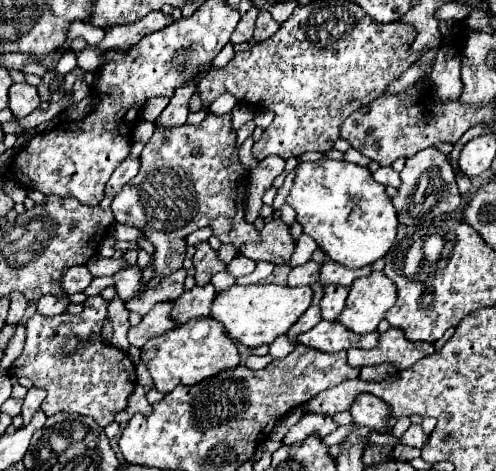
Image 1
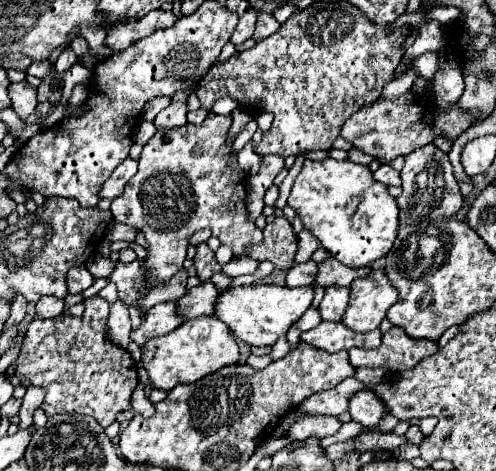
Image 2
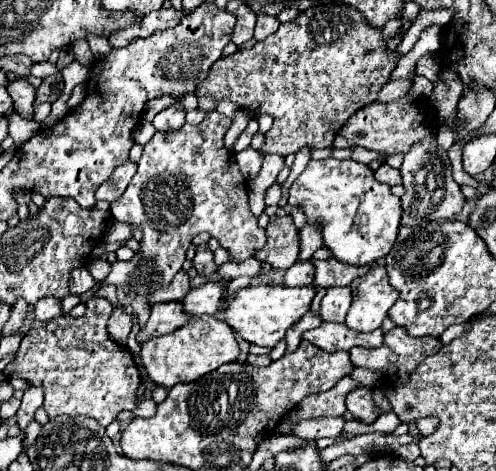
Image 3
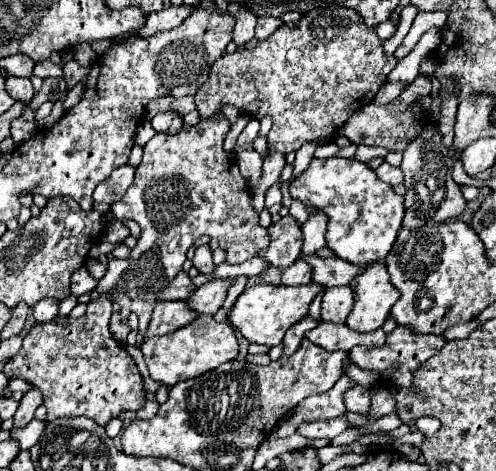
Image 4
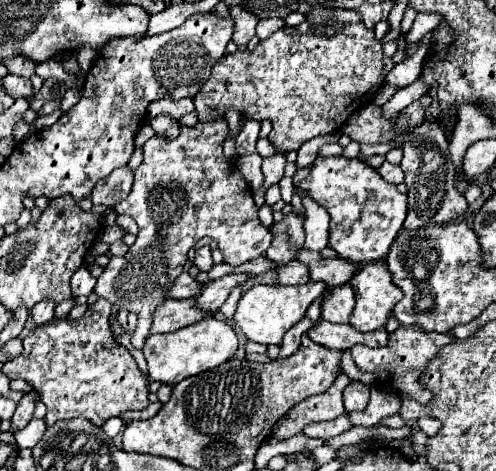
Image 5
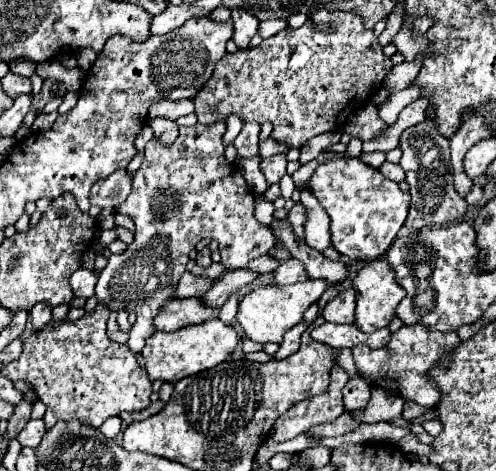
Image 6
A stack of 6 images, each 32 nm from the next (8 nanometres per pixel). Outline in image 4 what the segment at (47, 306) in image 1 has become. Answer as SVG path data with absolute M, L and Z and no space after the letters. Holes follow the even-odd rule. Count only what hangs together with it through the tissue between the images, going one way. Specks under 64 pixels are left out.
M44 298L40 300L34 308L32 308L32 314L34 314L34 320L36 322L48 322L52 318L58 316L58 300L52 300L52 298Z

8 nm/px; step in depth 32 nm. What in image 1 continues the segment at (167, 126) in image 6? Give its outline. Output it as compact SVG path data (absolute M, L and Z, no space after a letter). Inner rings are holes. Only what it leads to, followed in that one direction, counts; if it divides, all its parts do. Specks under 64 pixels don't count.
M194 80L192 84L184 84L180 86L174 96L170 98L170 104L164 108L164 112L160 114L160 118L156 120L158 126L182 126L186 124L186 116L188 116L188 102L192 98L192 94L196 94L198 88L198 80Z

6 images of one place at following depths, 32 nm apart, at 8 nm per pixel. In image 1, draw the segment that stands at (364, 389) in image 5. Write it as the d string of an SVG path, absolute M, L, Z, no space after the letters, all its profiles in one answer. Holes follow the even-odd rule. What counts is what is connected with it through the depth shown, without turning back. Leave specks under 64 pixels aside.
M360 394L354 400L350 412L352 412L352 418L356 424L364 424L370 430L380 432L380 434L390 432L388 418L392 416L392 408L386 402L382 402L380 398L376 398L372 394Z

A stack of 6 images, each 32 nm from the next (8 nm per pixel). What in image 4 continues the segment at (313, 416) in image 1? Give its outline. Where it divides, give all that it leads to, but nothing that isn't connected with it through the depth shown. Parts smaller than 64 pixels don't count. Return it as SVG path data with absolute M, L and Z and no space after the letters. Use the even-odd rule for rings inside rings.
M340 416L340 418L332 418L332 420L305 422L300 425L297 432L308 439L333 439L345 431L346 426L348 426L346 418Z

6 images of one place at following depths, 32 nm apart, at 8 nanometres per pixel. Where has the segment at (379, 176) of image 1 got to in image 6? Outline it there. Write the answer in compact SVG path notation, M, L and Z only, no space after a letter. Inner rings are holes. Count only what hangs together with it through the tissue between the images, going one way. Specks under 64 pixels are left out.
M384 162L380 166L380 174L388 180L394 180L394 182L402 182L404 180L404 170L400 168L400 164L390 164L390 162Z

